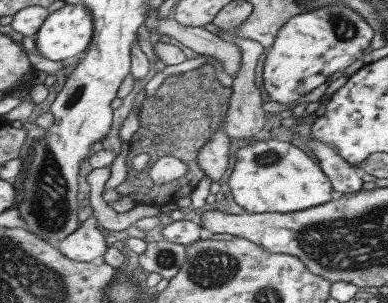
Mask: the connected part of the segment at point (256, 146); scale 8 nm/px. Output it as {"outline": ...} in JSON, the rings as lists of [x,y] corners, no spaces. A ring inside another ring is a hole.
{"outline":[[[271,136],[267,140],[252,142],[240,147],[234,153],[234,167],[228,178],[228,187],[234,203],[246,213],[278,212],[290,213],[316,207],[330,201],[333,189],[328,178],[320,171],[316,161],[312,161],[304,151],[286,141],[276,140]]]}

